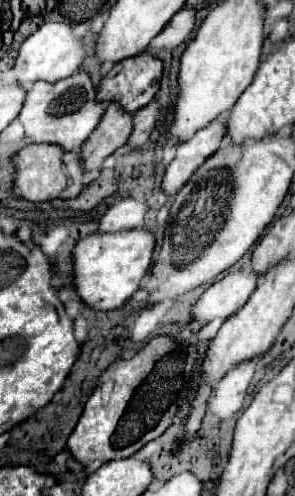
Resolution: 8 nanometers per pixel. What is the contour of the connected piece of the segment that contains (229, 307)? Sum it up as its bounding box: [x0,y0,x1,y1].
[191,269,257,327]

